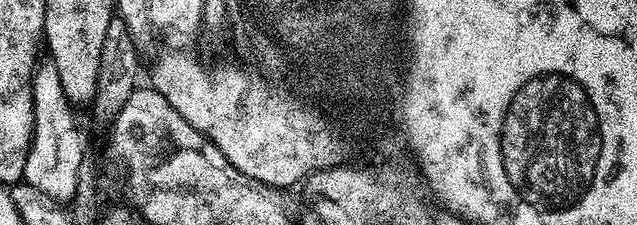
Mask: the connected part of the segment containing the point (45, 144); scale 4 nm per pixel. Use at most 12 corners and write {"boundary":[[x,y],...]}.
{"boundary":[[51,62],[33,79],[24,183],[69,202],[87,151]]}

